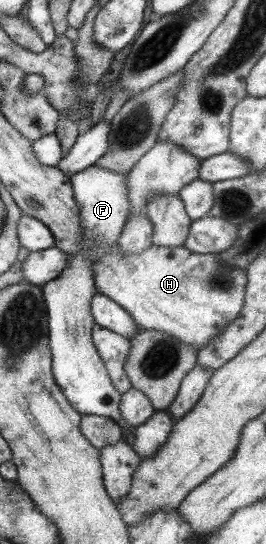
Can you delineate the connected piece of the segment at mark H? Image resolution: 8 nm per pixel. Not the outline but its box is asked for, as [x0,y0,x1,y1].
[92,244,246,353]

